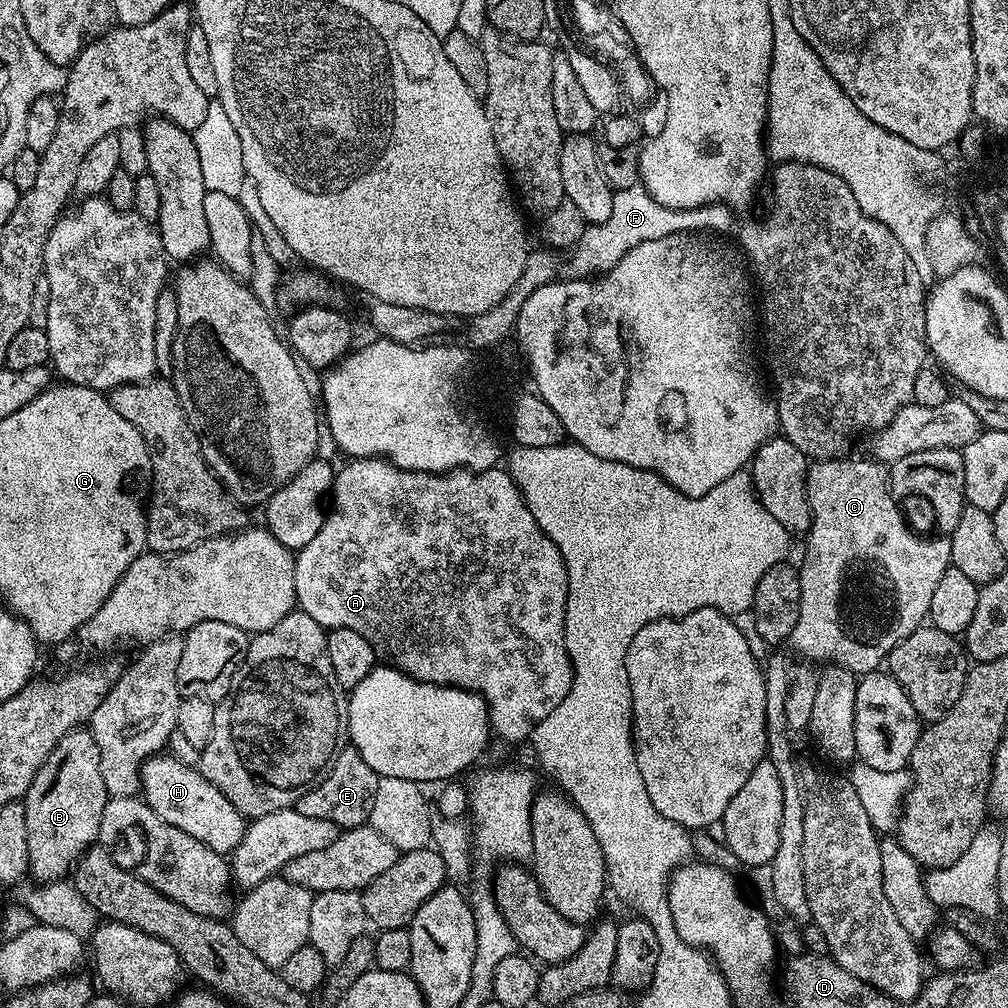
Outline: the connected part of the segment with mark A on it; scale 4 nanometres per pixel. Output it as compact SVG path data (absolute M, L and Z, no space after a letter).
M375 456L352 458L344 469L337 471L330 493L330 507L324 517L322 530L304 548L295 553L294 586L299 611L310 614L325 630L345 628L354 630L370 642L377 657L412 679L434 685L448 685L476 692L488 706L491 731L504 740L524 740L566 698L572 685L572 663L564 649L564 615L568 597L568 575L562 554L545 532L540 530L534 514L526 506L518 486L503 467L485 472L457 470L437 474L434 472L407 472L396 468L389 460Z

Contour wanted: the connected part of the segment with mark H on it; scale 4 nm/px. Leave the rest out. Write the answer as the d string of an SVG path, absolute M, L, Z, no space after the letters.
M170 754L151 756L140 766L140 792L145 804L149 804L170 826L186 830L190 838L198 838L210 850L230 854L242 842L246 827L245 817L240 811L193 765L178 762Z

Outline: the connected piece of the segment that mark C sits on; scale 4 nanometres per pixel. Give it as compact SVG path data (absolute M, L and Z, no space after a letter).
M872 458L848 459L809 463L804 477L812 526L806 533L808 553L804 556L804 565L798 568L802 602L790 644L800 652L816 652L820 660L836 652L840 659L837 661L843 662L849 672L867 674L877 671L887 661L890 650L929 619L930 601L952 563L952 541L948 538L923 540L912 532L896 505L899 503L892 494L890 476L883 463Z

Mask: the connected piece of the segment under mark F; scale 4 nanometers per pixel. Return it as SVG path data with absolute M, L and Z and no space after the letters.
M642 184L627 187L626 190L613 193L613 209L606 222L589 224L582 238L573 248L568 260L565 275L569 279L589 279L591 276L608 272L634 246L642 242L668 237L678 232L709 232L724 234L732 226L733 209L727 204L707 204L704 207L668 208L658 203Z

